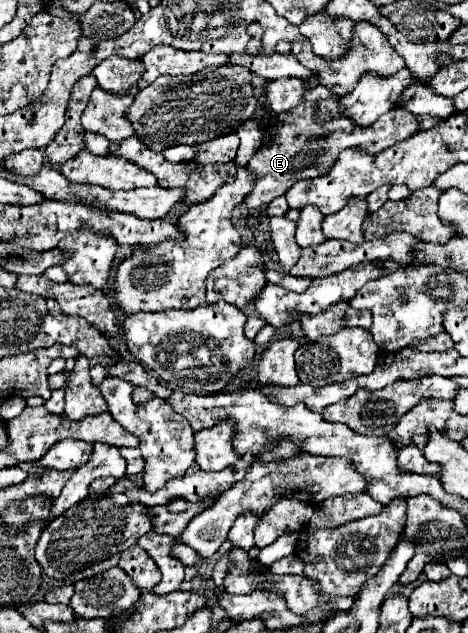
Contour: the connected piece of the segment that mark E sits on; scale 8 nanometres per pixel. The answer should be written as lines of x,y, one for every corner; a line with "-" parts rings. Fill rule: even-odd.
317,85
315,89
311,89
311,97
307,95
289,113
279,113
275,125
269,129
265,143
251,157
249,169
257,173
257,181
253,191
245,197
245,203
249,209
267,207
275,197
283,195
299,179
313,179
313,177
325,175
337,161
339,153
349,147
361,147
369,153
379,153
419,131
419,123
415,121
415,115
407,113
407,109
395,107
383,117
379,117
373,125
361,127
361,125
355,125
355,121
351,121
349,117
339,117
339,97
331,93
329,89
323,89
323,85
-
311,97
315,97
315,103
311,103
-
315,117
317,119
323,117
323,121
317,123
-
293,137
311,137
311,139
293,139

